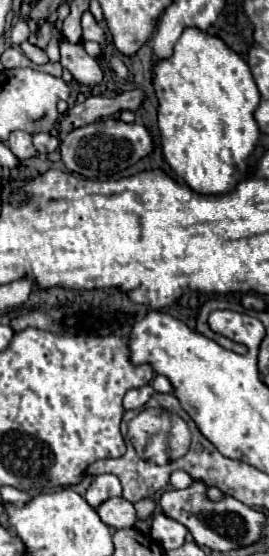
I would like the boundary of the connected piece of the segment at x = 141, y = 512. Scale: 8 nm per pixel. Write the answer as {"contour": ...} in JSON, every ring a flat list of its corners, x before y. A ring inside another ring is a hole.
{"contour":[[144,497,144,499,140,499,138,503,134,503,134,507,136,507,136,511,138,511,138,517,140,517,140,519,148,519,148,517,154,513,156,503,154,503,154,499]]}

